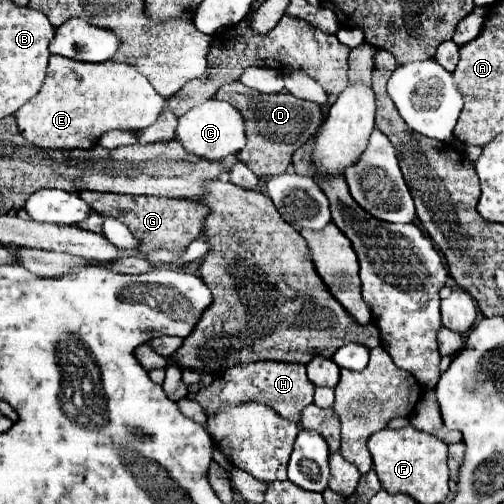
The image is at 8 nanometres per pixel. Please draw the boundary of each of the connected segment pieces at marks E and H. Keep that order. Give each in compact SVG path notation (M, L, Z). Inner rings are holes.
M50 57L44 85L16 111L16 123L26 141L46 149L92 149L100 135L112 129L136 131L150 127L164 107L164 97L128 63L82 63Z
M256 361L256 363L246 363L246 365L236 365L232 369L226 369L220 377L216 377L210 385L202 385L194 395L192 399L198 401L204 409L204 413L208 417L212 417L214 413L218 413L218 409L228 403L228 405L240 405L240 403L250 403L250 401L258 401L258 403L264 403L268 407L272 407L280 417L300 425L300 415L302 415L302 409L306 405L310 405L314 401L314 385L308 381L306 377L306 367L300 365L300 363L276 363L276 361Z

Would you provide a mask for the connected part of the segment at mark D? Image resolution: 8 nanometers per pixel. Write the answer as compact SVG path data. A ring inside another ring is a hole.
M232 83L220 87L216 99L230 101L244 113L246 119L246 147L238 153L238 157L258 175L258 177L274 177L286 173L288 165L292 163L292 153L300 149L320 127L322 123L322 109L318 103L310 103L304 99L294 97L292 93L274 93L266 95L246 87L244 83Z

